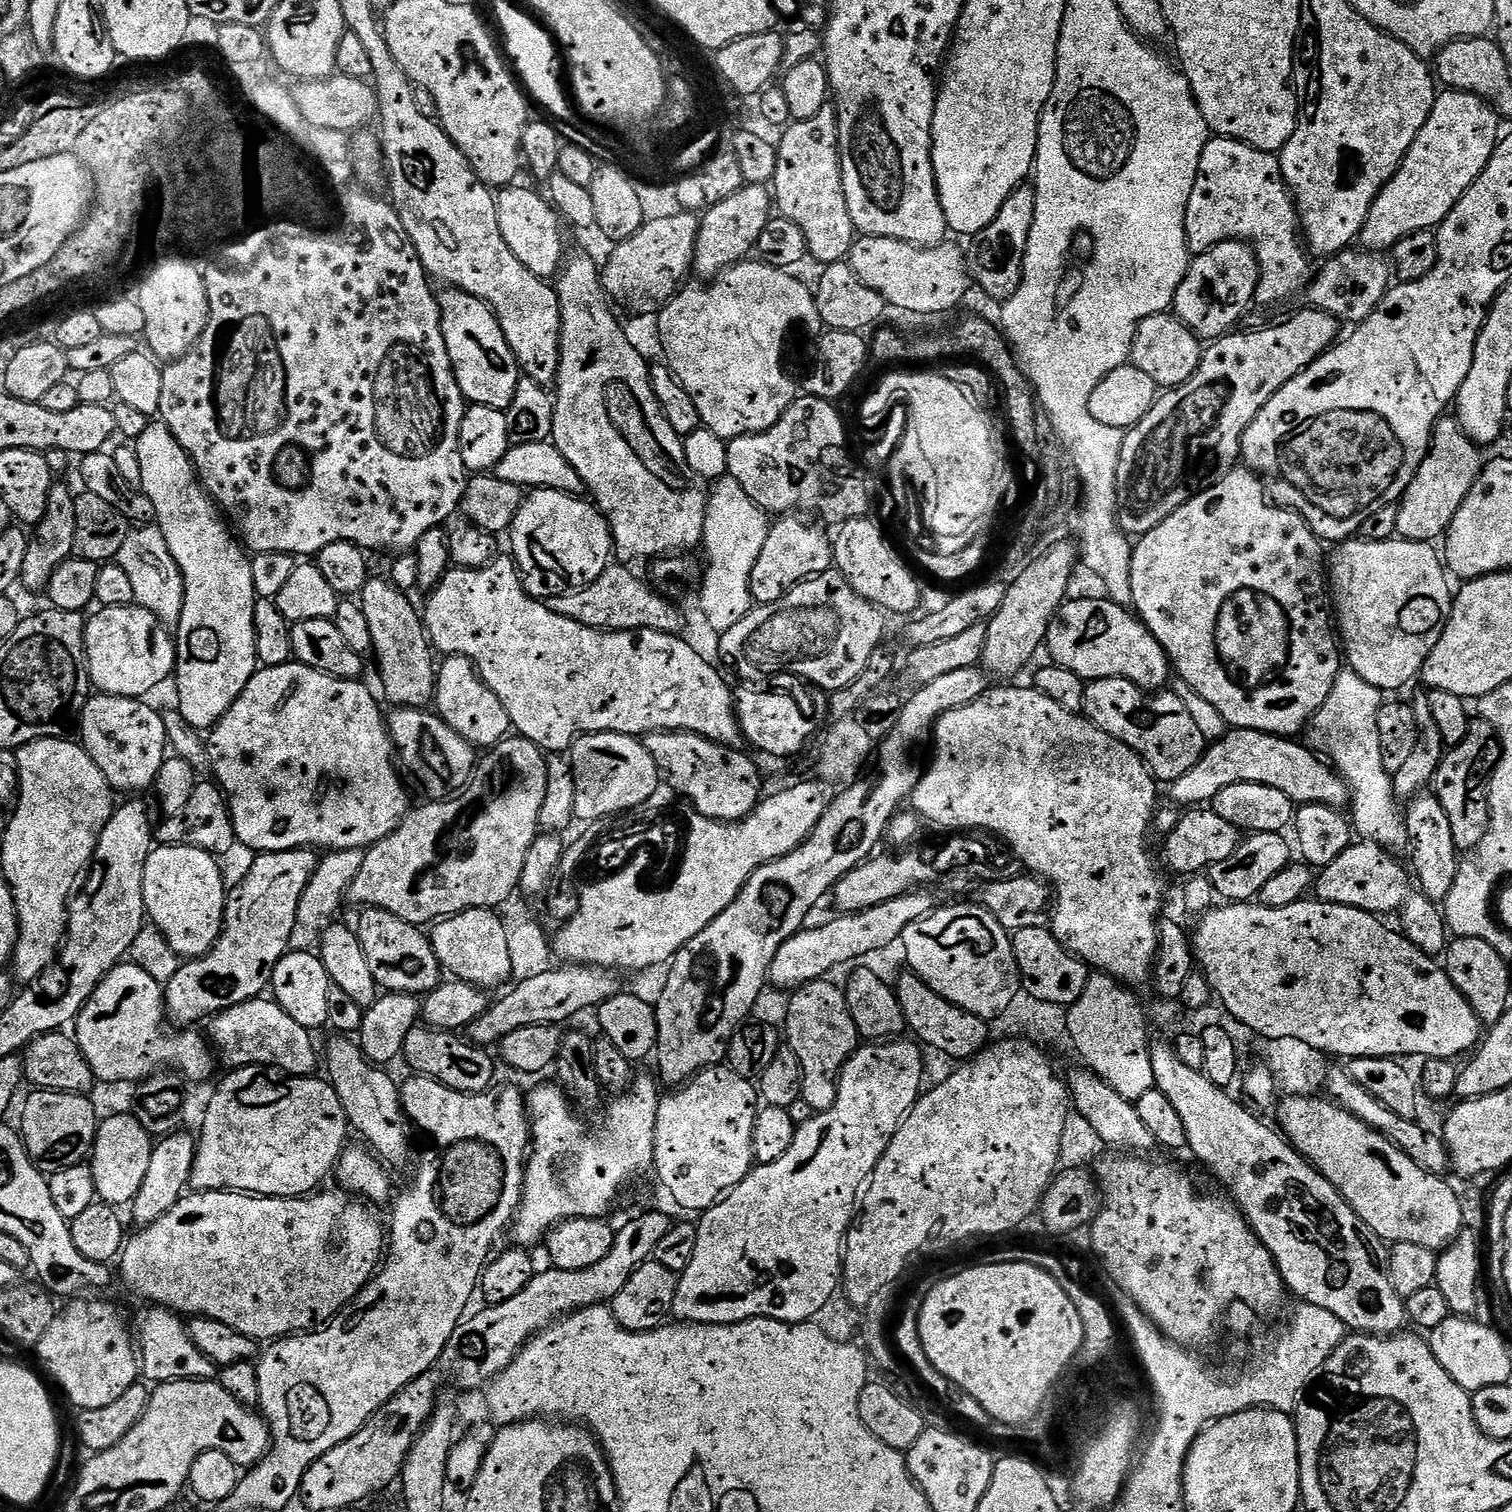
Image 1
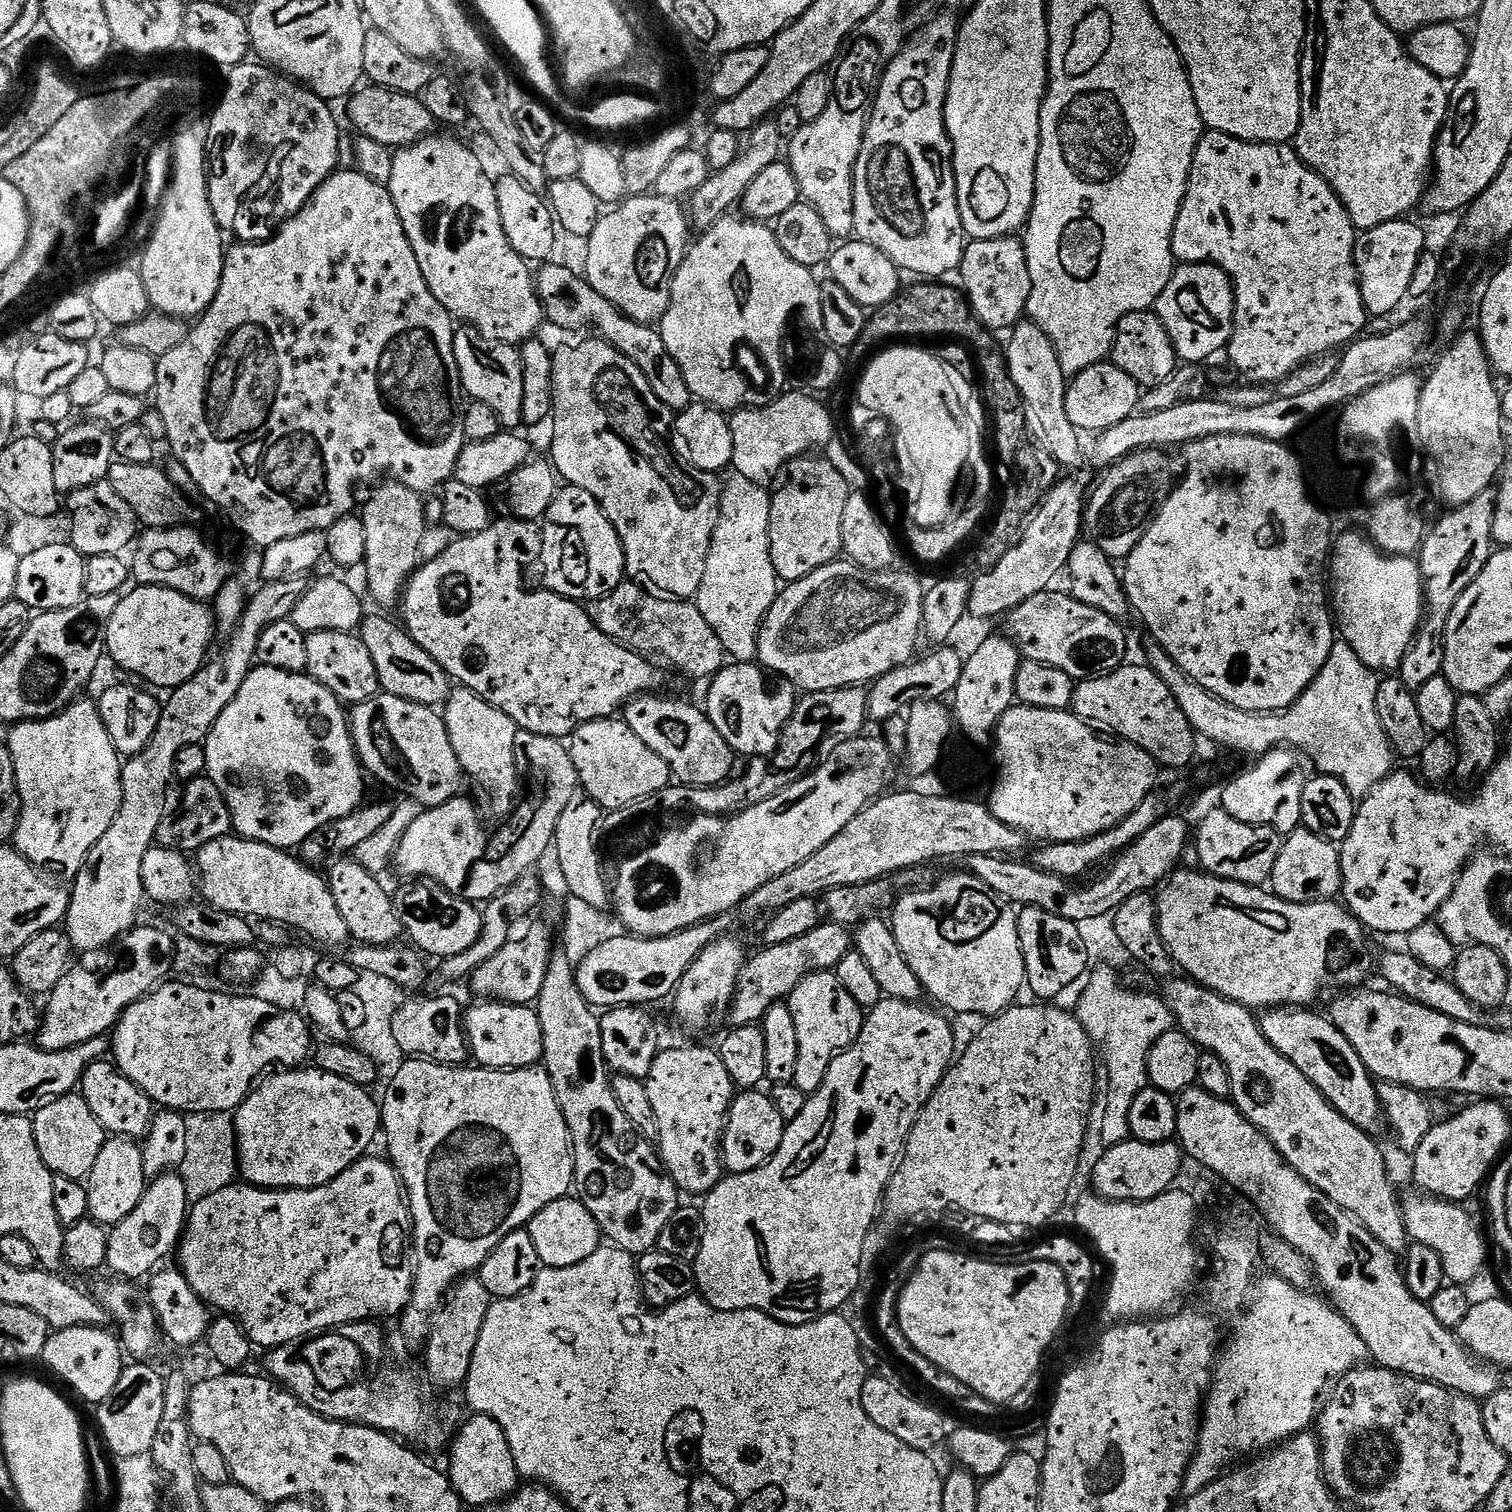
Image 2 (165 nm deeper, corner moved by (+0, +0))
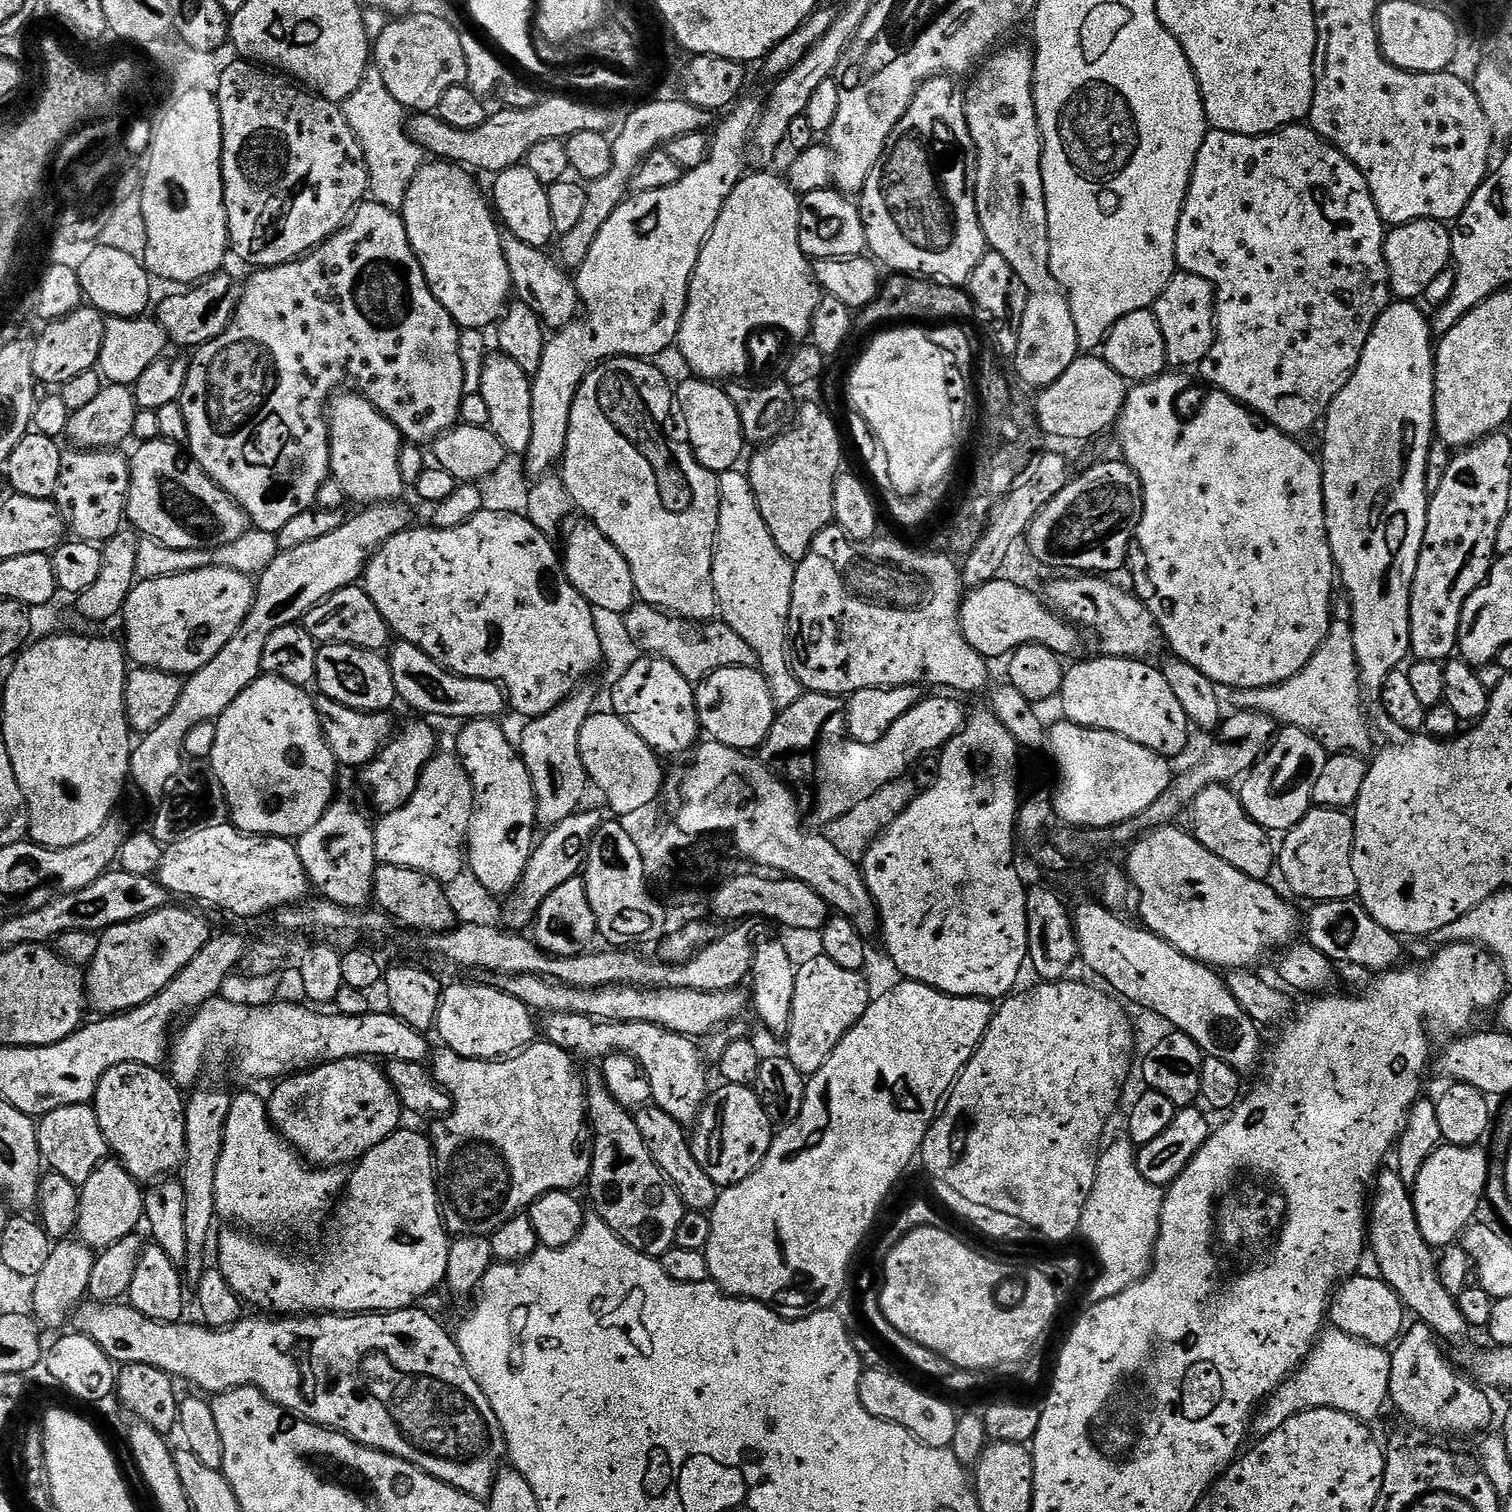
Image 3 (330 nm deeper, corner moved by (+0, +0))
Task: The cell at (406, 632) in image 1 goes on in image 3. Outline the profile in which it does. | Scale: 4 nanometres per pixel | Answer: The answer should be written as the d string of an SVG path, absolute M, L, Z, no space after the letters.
M350 390L329 397L325 404L325 419L328 421L330 476L345 497L349 501L361 500L364 506L399 501L406 491L399 473L400 431L368 399Z

